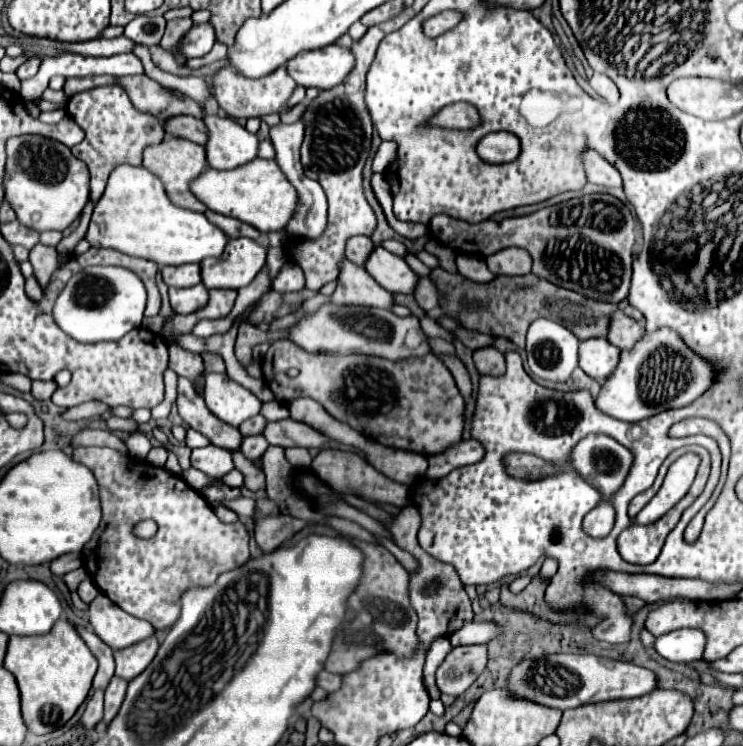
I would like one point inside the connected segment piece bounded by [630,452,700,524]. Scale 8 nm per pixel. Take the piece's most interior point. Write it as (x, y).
(681, 475)

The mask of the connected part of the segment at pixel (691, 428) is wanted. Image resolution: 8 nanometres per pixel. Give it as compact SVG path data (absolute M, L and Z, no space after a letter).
M688 418L688 420L682 420L678 424L672 426L670 430L672 436L690 436L690 434L706 434L706 436L712 436L718 446L722 446L722 440L726 442L724 434L722 434L722 428L718 424L714 424L712 420L706 420L706 418Z

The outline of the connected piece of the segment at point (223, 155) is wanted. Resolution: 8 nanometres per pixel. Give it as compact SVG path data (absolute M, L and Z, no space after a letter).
M206 116L204 124L210 132L210 140L204 146L210 168L232 170L256 158L258 136L250 134L236 120Z

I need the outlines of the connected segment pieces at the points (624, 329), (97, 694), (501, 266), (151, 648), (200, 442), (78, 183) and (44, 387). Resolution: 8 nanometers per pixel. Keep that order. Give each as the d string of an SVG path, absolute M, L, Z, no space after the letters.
M616 310L614 316L610 316L610 332L606 338L620 350L632 348L642 338L642 334L644 334L644 328L636 320L628 318L624 312Z
M94 690L82 714L82 724L86 728L94 728L102 720L102 704L104 704L104 690Z
M506 248L488 256L486 264L496 276L524 276L532 270L532 256L524 248Z
M150 636L150 640L140 640L138 644L130 648L122 648L114 652L116 660L116 676L124 680L132 680L134 676L142 674L142 670L148 668L148 664L154 660L158 652L158 640L156 636Z
M188 430L188 436L186 436L186 444L190 446L190 448L202 448L202 446L208 446L210 444L210 440L204 436L204 434L200 434L200 432L196 432L196 430Z
M14 136L6 140L4 200L10 202L18 220L36 230L64 230L82 212L90 196L88 168L74 158L70 148L46 136Z
M34 380L34 382L32 382L32 396L34 396L36 400L48 400L48 398L54 394L56 388L58 388L58 386L56 386L54 380L50 380L50 382L38 382L38 380Z

